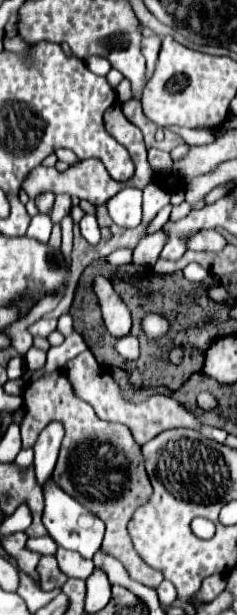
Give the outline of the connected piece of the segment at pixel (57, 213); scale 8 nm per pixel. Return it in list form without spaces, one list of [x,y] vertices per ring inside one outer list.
[[[58,194],[54,202],[54,210],[50,212],[52,222],[60,222],[72,208],[72,196],[70,194]]]

